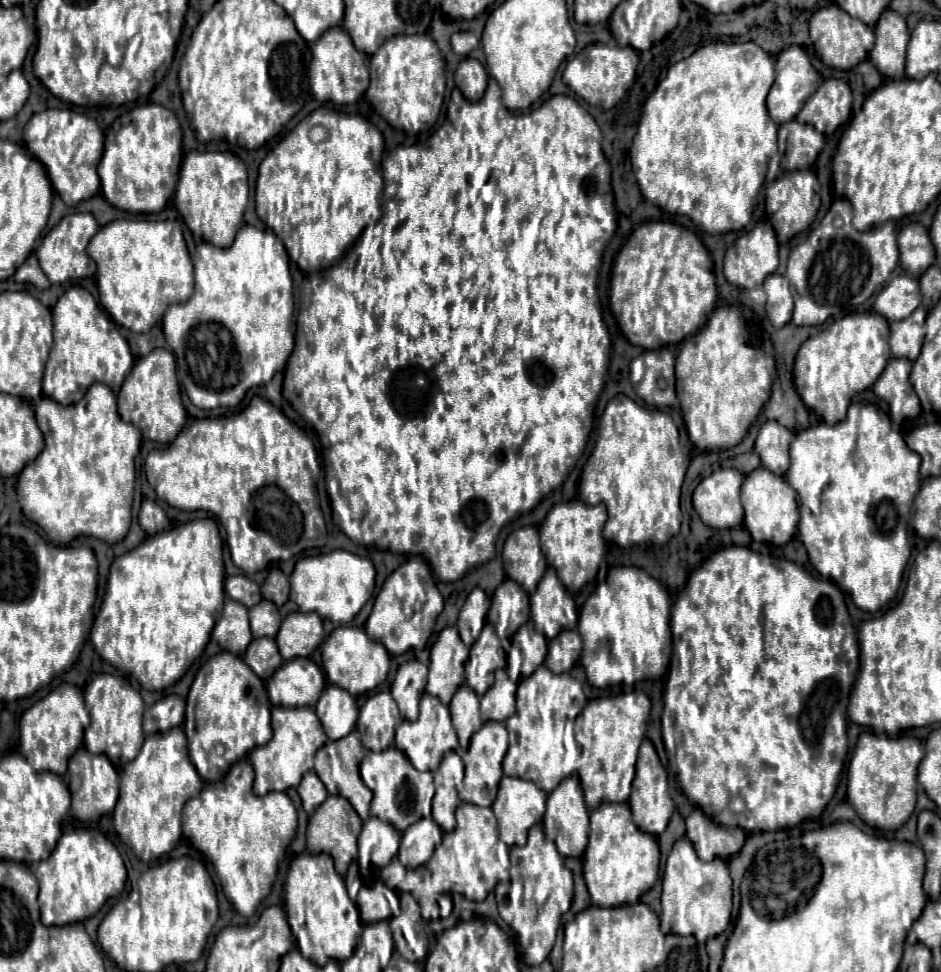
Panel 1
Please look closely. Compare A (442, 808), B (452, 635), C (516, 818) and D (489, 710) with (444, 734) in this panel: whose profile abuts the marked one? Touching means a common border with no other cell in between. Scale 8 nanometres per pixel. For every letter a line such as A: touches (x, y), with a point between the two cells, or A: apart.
A: touches (442, 758)
B: touches (437, 698)
C: apart
D: apart

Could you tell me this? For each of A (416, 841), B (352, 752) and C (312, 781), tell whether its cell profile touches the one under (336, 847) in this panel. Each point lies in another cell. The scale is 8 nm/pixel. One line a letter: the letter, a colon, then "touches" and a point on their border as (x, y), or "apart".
A: apart
B: touches (350, 803)
C: touches (319, 805)

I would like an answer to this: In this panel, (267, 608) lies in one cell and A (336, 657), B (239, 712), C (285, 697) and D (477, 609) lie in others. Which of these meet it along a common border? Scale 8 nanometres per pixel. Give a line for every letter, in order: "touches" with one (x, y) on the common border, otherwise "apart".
A: apart
B: apart
C: apart
D: apart

